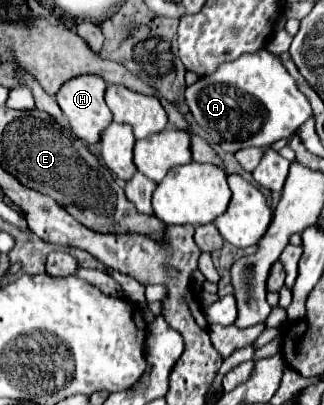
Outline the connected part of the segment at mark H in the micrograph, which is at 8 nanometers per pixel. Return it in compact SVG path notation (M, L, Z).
M81 75L75 79L69 79L63 87L59 87L59 91L55 93L55 99L63 111L63 115L67 117L69 129L83 141L87 143L97 143L101 137L103 127L107 127L113 121L113 115L109 111L109 107L105 105L103 93L107 89L107 83L95 75Z

